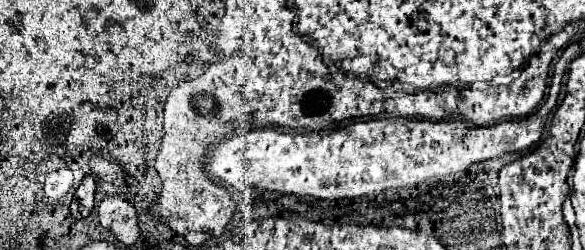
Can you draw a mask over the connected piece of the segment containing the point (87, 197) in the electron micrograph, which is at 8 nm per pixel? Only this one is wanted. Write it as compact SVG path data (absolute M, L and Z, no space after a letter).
M86 176L80 186L74 192L72 204L70 204L70 212L74 218L86 218L92 208L94 208L94 192L96 192L96 184L92 176Z

